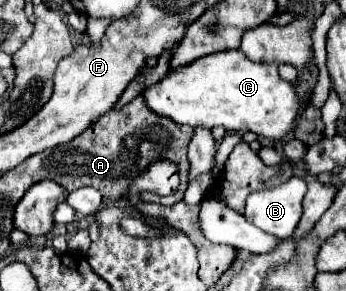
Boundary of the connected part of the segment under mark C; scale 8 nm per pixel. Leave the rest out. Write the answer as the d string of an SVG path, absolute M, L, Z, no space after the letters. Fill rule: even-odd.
M224 50L202 56L190 66L170 70L162 80L144 90L146 106L152 112L174 120L176 124L214 128L224 126L228 132L256 132L266 140L284 138L300 112L296 90L282 80L276 64L254 64L242 50Z

